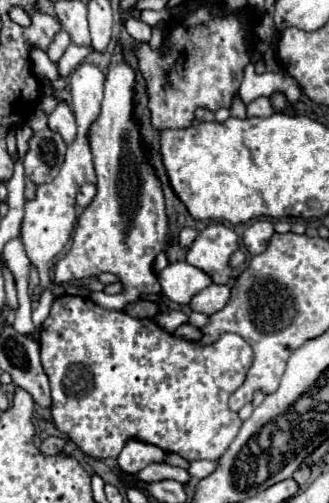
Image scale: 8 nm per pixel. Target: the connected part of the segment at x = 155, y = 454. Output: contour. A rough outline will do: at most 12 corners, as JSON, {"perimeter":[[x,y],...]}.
{"perimeter":[[127,441],[119,467],[135,475],[149,463],[163,463],[165,451]]}

